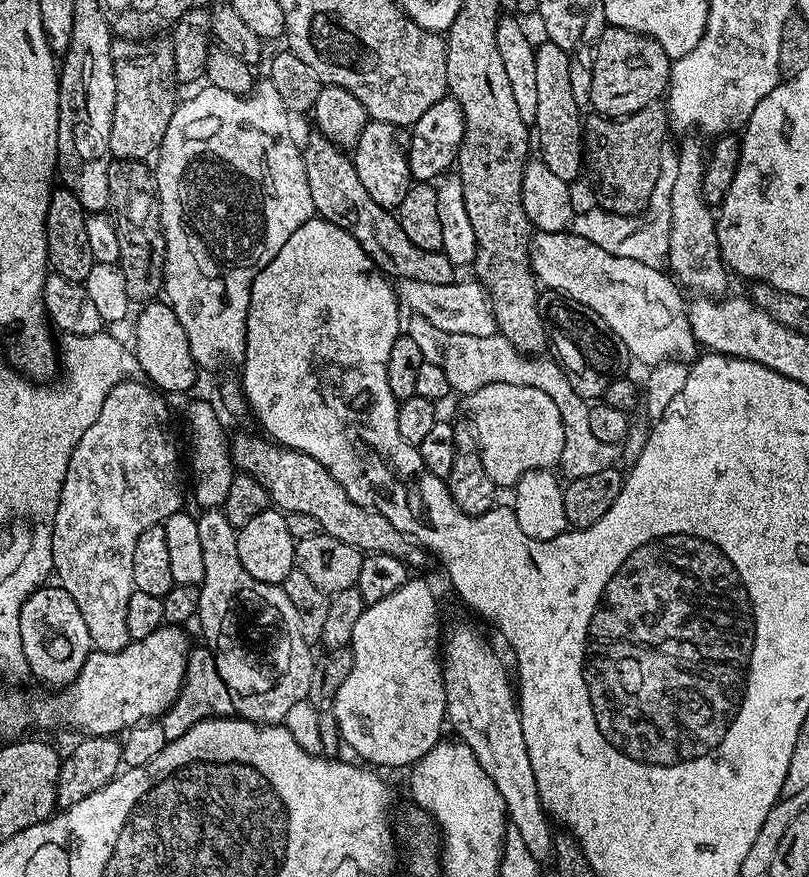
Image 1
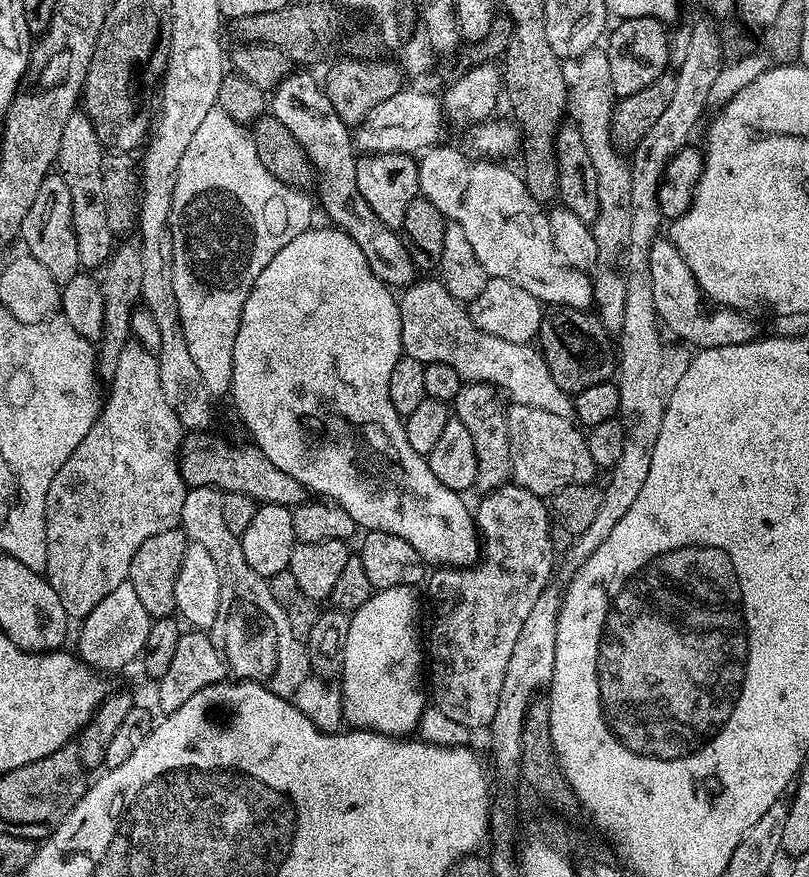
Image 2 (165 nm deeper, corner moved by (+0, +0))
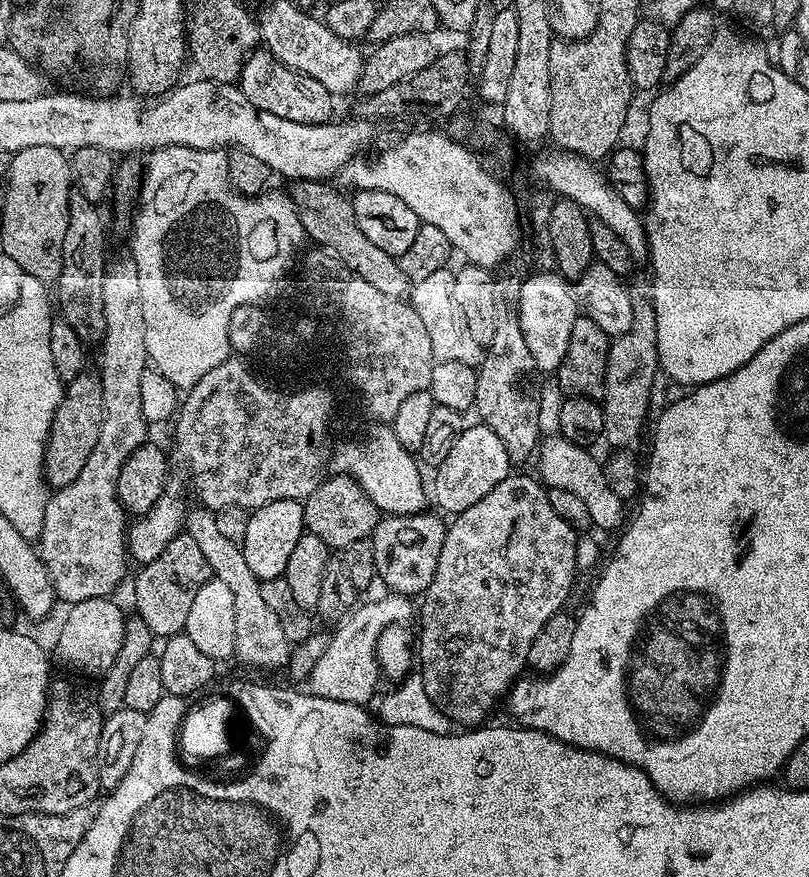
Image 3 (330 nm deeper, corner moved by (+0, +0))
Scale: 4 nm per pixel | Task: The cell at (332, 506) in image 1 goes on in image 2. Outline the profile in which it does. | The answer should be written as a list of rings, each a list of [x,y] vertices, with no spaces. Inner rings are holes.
[[[187,433],[180,445],[180,476],[191,488],[214,487],[222,492],[234,492],[254,497],[257,503],[296,507],[304,503],[308,492],[303,484],[278,470],[259,447],[253,444],[232,446],[222,438],[207,433]]]

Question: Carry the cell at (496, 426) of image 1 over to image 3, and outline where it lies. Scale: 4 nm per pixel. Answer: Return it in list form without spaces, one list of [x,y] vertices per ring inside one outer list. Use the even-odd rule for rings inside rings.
[[[554,434],[539,445],[538,460],[540,456],[540,476],[545,480],[548,488],[561,488],[570,490],[570,494],[578,494],[582,502],[590,510],[590,518],[595,527],[616,528],[621,527],[620,519],[624,516],[625,501],[614,494],[614,490],[608,481],[608,475],[604,472],[603,463],[595,460],[584,444],[576,444],[573,440],[566,439],[561,434]],[[620,524],[620,525],[619,525]]]

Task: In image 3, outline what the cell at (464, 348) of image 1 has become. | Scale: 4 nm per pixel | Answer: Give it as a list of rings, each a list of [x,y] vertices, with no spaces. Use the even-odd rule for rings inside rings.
[[[451,267],[434,270],[434,274],[429,274],[427,278],[417,280],[411,285],[410,303],[418,318],[422,318],[422,326],[426,326],[430,350],[436,360],[466,362],[476,366],[482,359],[482,346],[474,342],[474,334],[470,334],[470,326],[466,326],[466,314],[462,314],[462,306],[458,306],[458,298],[454,298],[453,279],[454,272]]]

